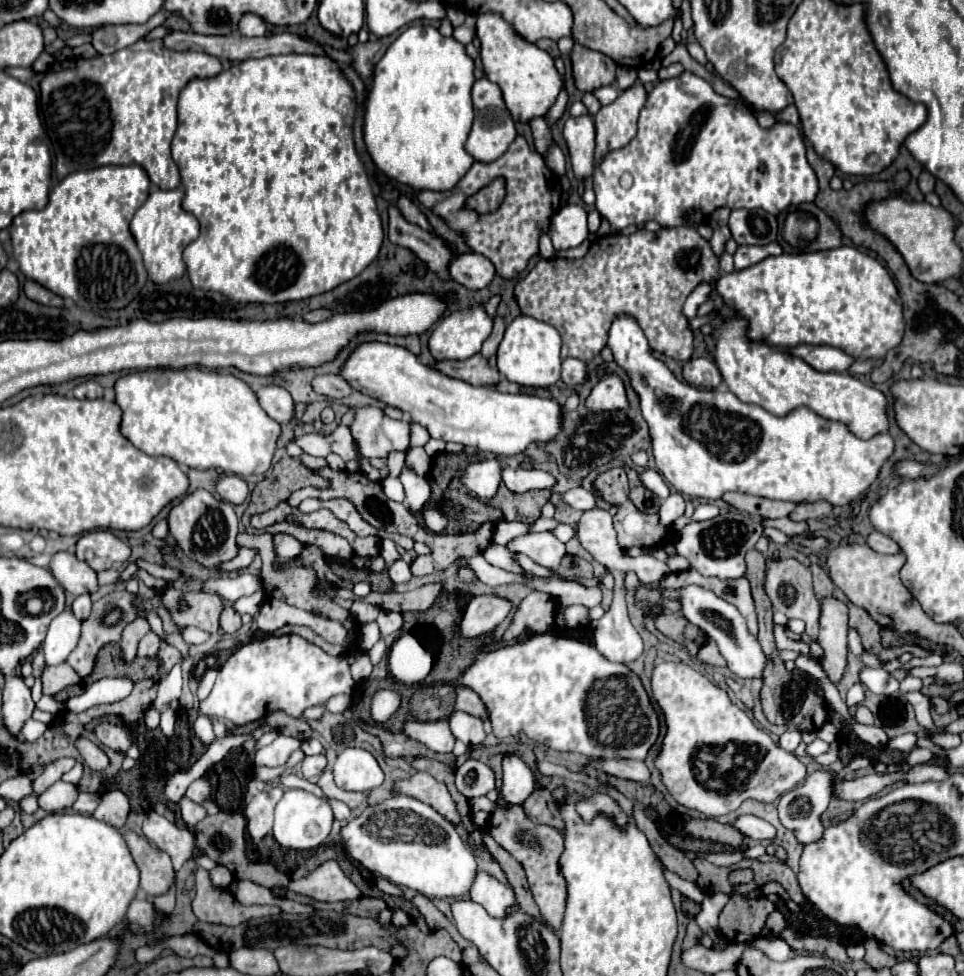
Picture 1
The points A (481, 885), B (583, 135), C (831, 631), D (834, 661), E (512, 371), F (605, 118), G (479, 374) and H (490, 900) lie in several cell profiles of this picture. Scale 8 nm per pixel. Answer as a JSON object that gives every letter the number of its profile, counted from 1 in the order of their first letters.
{"A":1,"B":2,"C":3,"D":3,"E":4,"F":5,"G":6,"H":1}

